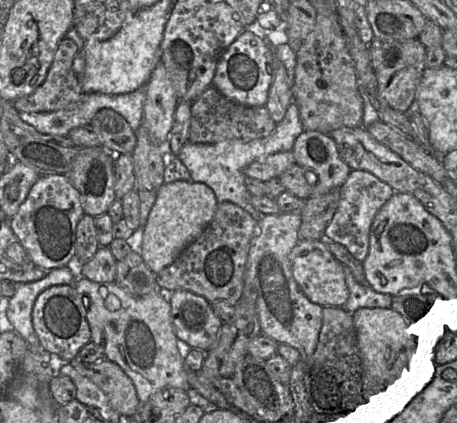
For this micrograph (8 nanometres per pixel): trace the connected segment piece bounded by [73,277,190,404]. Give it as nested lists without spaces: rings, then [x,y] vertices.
[[[85,277],[76,280],[73,286],[78,294],[83,295],[91,341],[101,345],[105,359],[118,364],[131,378],[142,404],[163,388],[190,389],[184,345],[175,333],[167,293],[158,291],[144,297],[133,297],[116,282],[98,283]]]

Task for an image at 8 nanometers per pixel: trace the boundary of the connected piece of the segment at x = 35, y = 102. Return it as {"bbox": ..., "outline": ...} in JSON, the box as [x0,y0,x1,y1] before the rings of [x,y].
{"bbox":[14,38,83,112],"outline":[[[63,38],[43,84],[32,94],[18,98],[14,107],[18,112],[54,112],[76,103],[83,94],[73,62],[80,48],[70,38]]]}

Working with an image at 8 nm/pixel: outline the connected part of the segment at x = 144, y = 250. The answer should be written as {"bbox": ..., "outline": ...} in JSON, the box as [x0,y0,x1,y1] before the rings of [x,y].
{"bbox":[137,180,217,274],"outline":[[[178,180],[164,183],[157,192],[142,234],[137,237],[137,249],[145,264],[155,274],[171,265],[183,250],[202,235],[217,210],[214,191],[204,183]]]}

